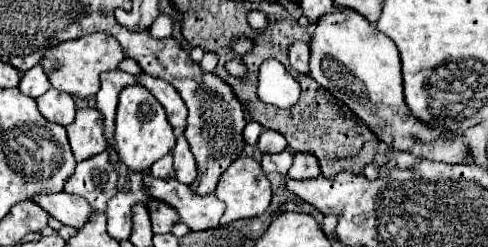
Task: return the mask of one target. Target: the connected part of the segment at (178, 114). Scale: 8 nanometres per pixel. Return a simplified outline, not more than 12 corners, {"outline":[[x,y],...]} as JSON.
{"outline":[[146,73],[136,81],[166,109],[176,133],[186,127],[186,105],[170,83]]}

